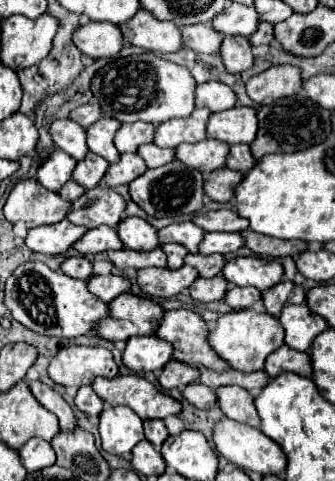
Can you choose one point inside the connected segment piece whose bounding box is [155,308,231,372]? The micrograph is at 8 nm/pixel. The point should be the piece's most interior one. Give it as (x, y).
(186, 330)

